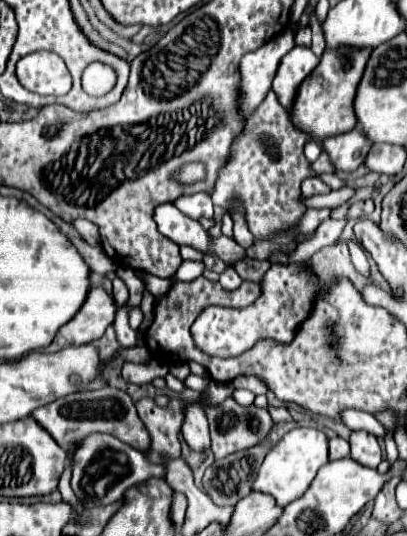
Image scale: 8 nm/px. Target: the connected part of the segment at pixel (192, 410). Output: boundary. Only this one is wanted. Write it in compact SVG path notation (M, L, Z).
M189 406L185 412L185 422L183 422L183 438L185 442L195 450L195 452L205 452L211 448L211 438L209 438L209 426L205 412L199 406Z

